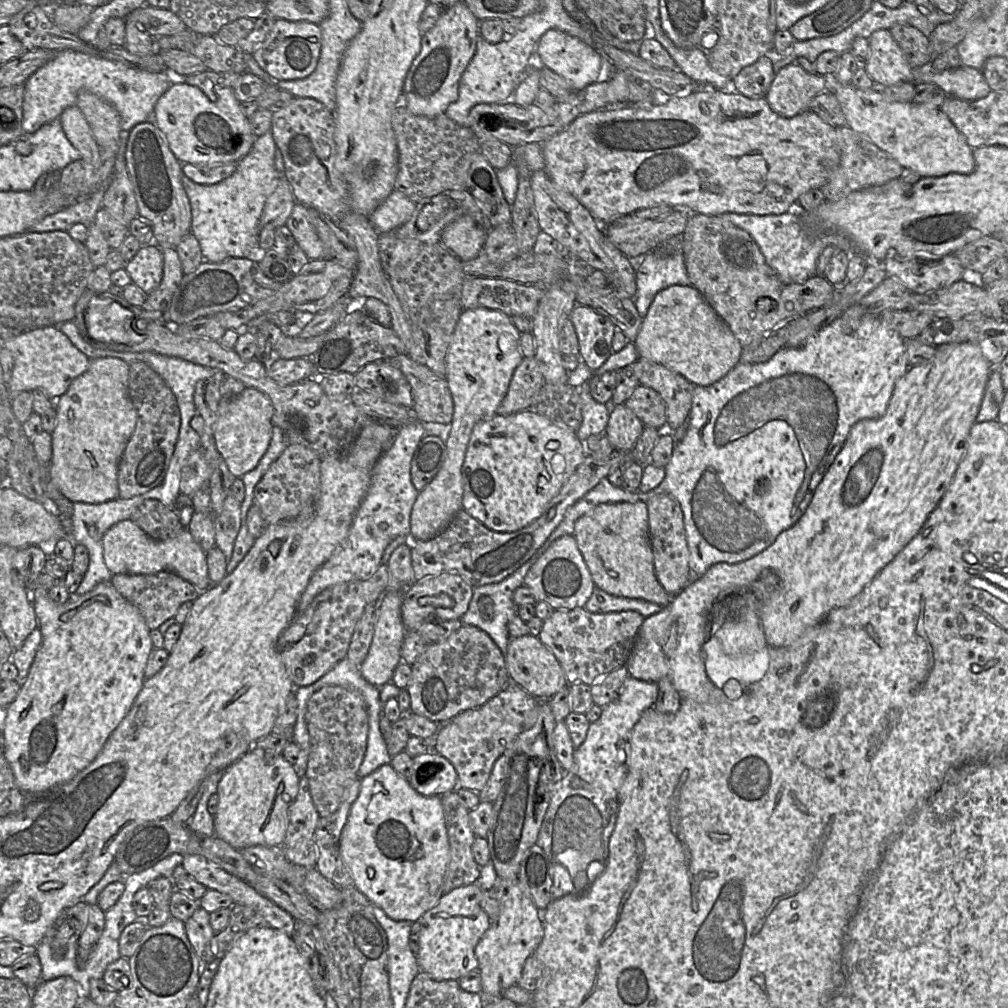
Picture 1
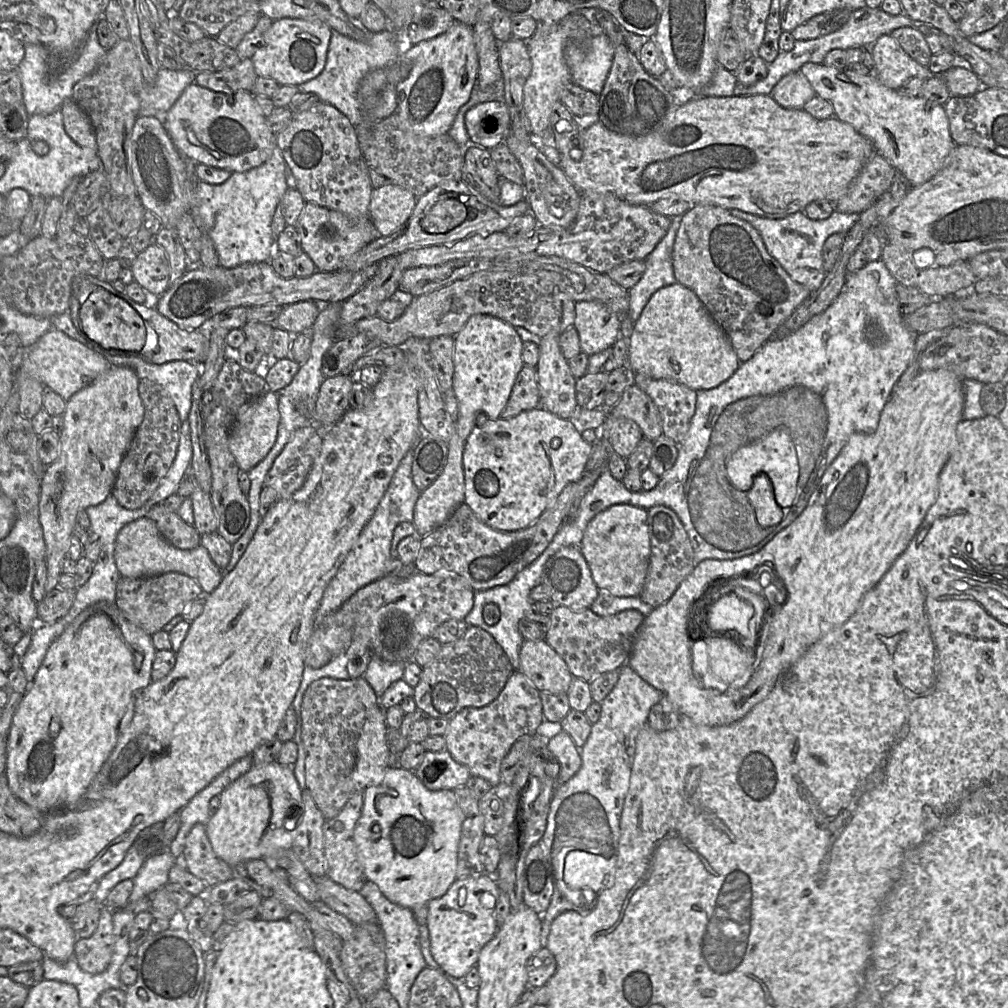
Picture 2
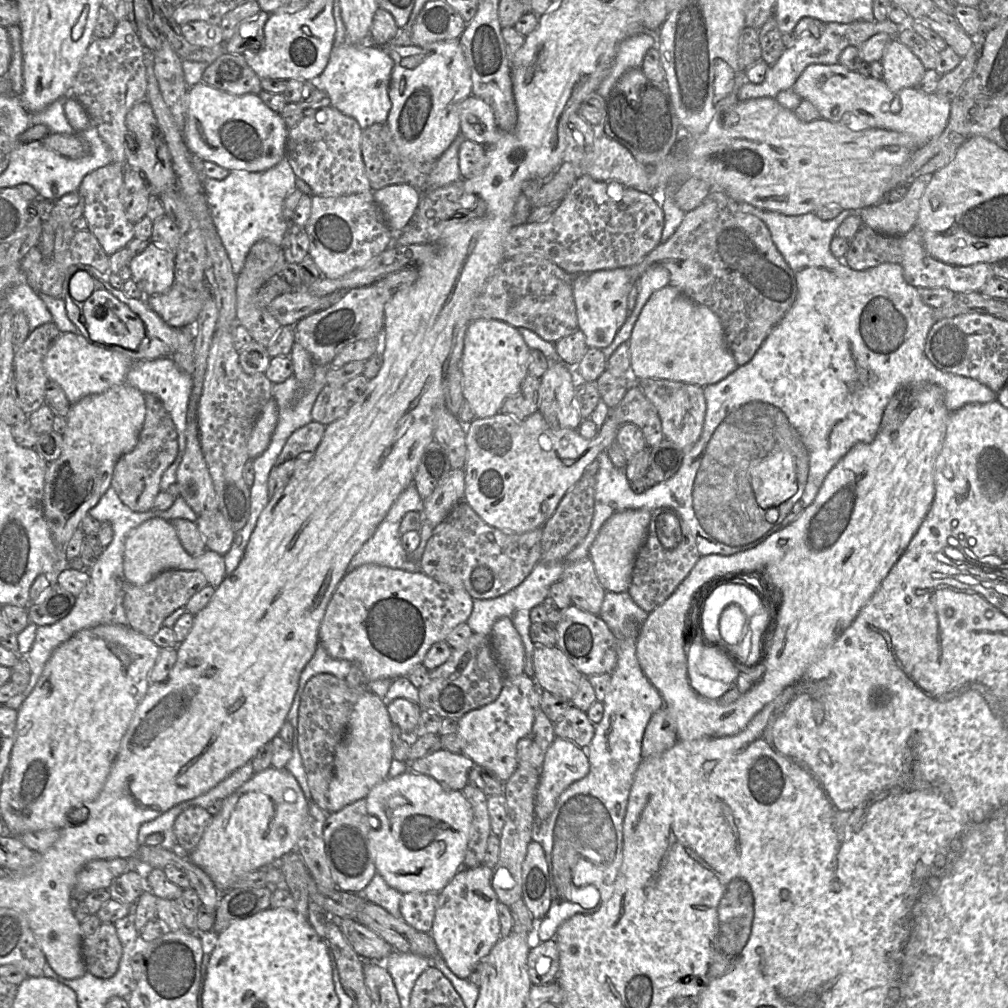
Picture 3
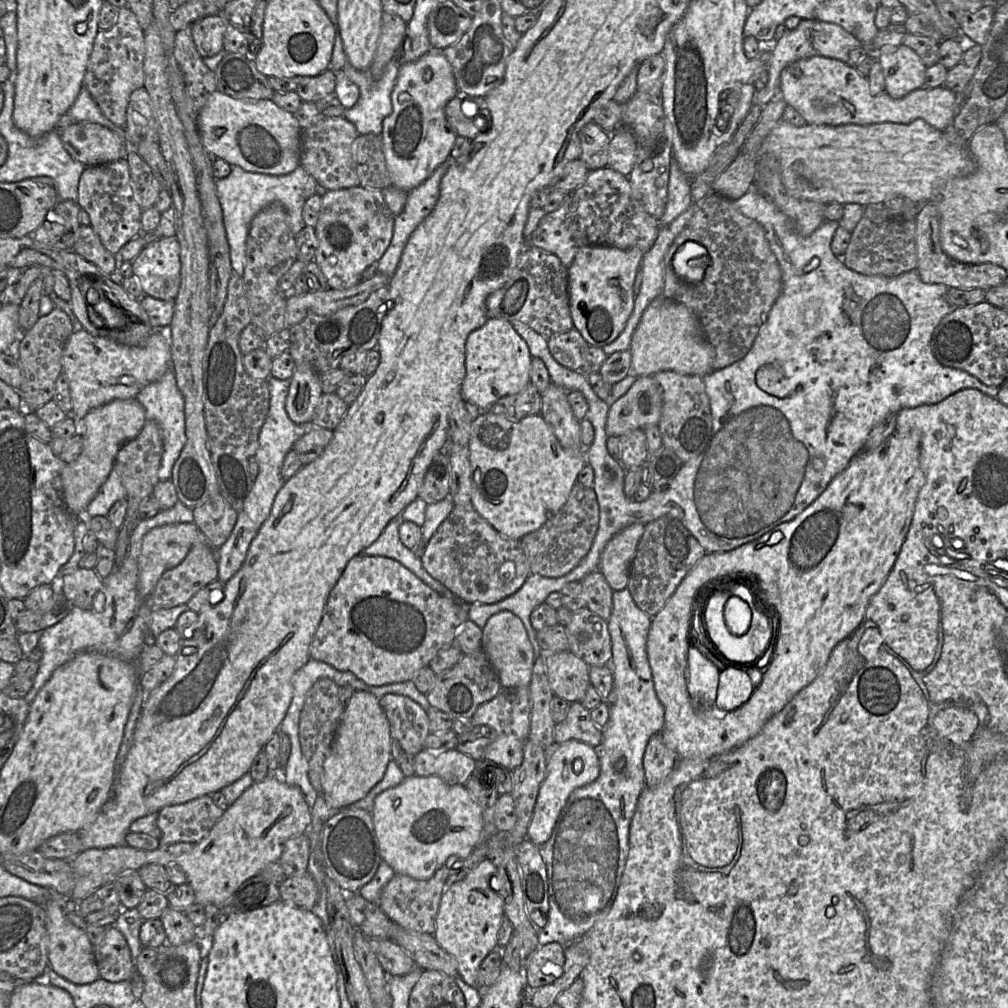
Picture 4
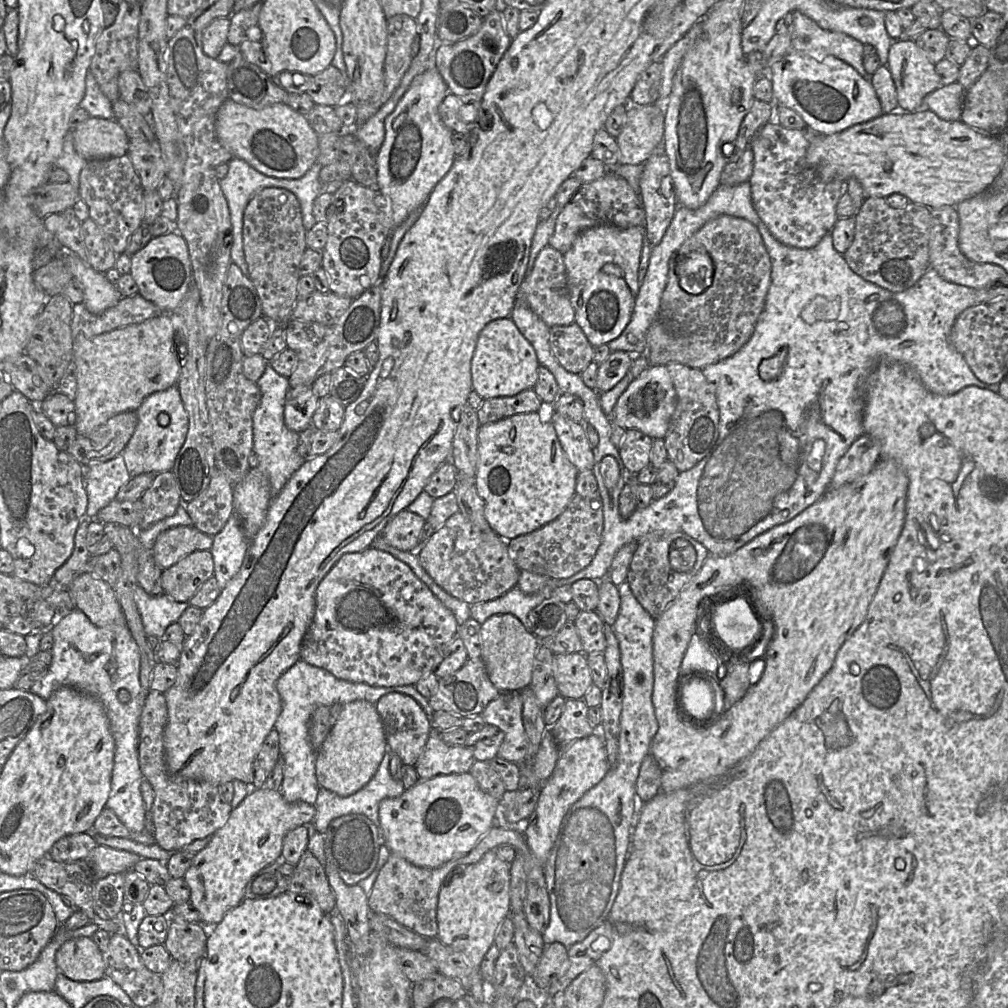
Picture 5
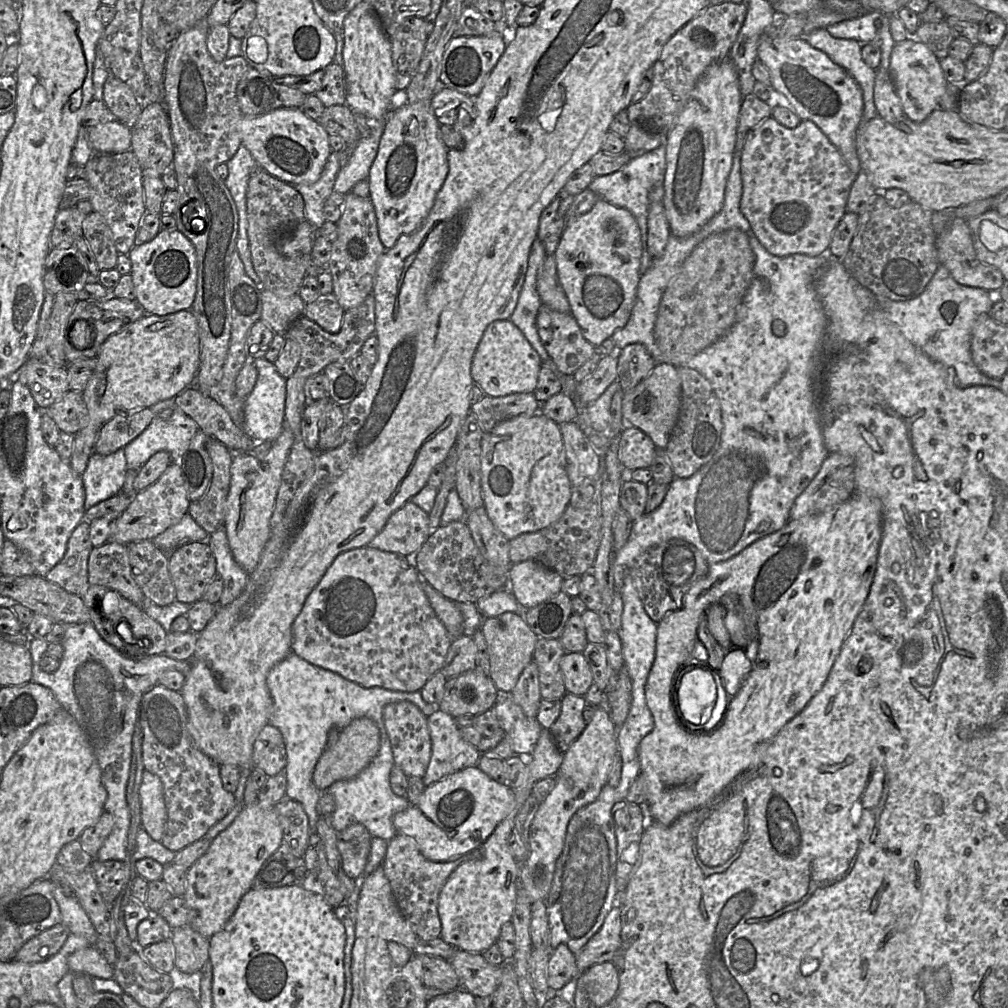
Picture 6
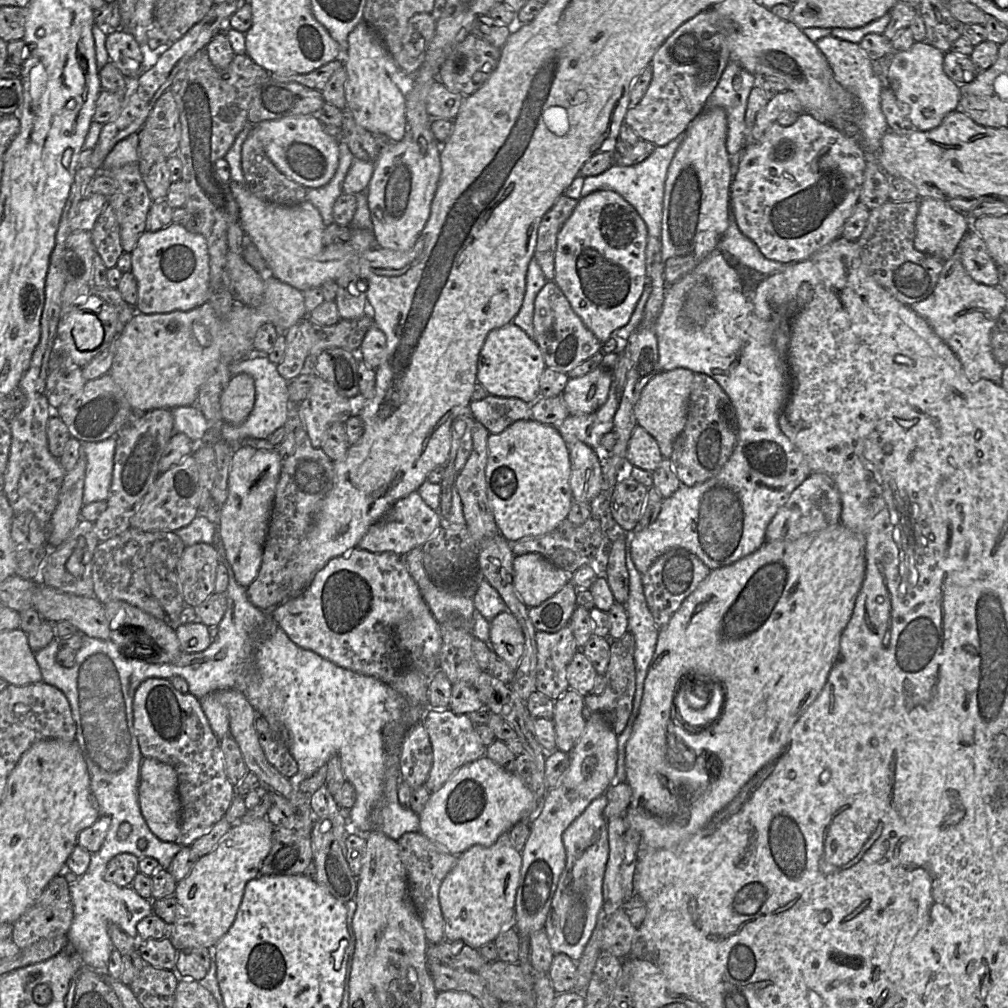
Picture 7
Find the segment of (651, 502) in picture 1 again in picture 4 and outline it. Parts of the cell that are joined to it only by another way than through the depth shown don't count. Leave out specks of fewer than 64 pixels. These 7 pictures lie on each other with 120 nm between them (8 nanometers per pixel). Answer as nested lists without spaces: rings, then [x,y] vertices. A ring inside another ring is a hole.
[[[663,516],[645,525],[628,581],[628,589],[637,606],[653,618],[706,553],[697,539],[677,518]]]

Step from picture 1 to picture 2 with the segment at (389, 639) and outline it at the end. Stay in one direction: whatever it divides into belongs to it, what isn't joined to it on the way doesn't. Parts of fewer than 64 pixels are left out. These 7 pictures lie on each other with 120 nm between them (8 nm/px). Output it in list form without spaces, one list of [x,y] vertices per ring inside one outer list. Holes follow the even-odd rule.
[[[374,655],[372,656],[363,677],[379,700],[391,684],[402,679],[405,664],[402,662],[388,662]]]

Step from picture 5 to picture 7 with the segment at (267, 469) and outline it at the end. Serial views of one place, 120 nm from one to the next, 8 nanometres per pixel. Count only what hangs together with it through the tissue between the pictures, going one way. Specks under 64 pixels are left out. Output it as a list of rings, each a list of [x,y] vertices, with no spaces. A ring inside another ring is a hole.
[[[253,351],[249,356],[233,362],[230,365],[230,373],[232,376],[240,373],[251,375],[255,382],[256,398],[253,410],[241,425],[223,424],[220,431],[221,438],[236,448],[241,446],[246,438],[267,439],[277,429],[284,427],[290,408],[289,382],[278,373],[277,365],[271,362],[267,355]]]

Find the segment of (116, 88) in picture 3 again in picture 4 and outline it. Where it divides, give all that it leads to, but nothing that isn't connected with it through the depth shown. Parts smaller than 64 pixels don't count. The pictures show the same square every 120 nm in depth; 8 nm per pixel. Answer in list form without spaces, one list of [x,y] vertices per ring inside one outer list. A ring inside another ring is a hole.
[[[128,6],[119,9],[116,23],[108,30],[99,30],[83,79],[91,97],[103,115],[114,125],[126,125],[126,109],[131,93],[144,87],[144,31]]]

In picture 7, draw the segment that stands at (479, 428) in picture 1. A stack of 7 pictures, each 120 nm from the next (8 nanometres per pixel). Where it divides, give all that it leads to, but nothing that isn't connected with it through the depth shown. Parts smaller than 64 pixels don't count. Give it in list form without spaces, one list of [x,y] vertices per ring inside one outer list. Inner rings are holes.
[[[685,368],[659,371],[645,385],[635,405],[634,413],[637,424],[655,438],[664,458],[670,459],[673,444],[685,427],[693,378],[694,373]],[[534,419],[518,420],[499,434],[490,433],[486,466],[487,495],[499,532],[509,542],[545,535],[567,518],[574,501],[570,477],[570,450],[556,426]]]

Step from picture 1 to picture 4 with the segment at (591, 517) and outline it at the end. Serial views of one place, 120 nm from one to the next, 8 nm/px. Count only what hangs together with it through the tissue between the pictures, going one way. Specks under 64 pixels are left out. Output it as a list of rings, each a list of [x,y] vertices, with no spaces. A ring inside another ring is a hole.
[[[631,524],[615,534],[605,546],[599,570],[614,591],[628,587],[630,568],[644,531],[644,524]]]

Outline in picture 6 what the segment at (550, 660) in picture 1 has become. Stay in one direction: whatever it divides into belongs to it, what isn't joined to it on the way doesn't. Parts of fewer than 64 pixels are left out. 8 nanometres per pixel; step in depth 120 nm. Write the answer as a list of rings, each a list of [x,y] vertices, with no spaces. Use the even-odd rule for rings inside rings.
[[[582,652],[565,653],[560,660],[567,693],[585,696],[593,684],[591,668]]]

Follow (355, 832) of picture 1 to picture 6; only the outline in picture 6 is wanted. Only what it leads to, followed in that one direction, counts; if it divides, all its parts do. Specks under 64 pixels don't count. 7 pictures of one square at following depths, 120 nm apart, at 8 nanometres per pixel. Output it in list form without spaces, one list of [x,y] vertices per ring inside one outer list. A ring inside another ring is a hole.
[[[474,765],[427,786],[416,803],[410,804],[407,809],[393,816],[392,823],[398,834],[415,839],[419,851],[426,859],[434,862],[447,862],[479,848],[514,808],[514,789],[494,781],[477,765]]]

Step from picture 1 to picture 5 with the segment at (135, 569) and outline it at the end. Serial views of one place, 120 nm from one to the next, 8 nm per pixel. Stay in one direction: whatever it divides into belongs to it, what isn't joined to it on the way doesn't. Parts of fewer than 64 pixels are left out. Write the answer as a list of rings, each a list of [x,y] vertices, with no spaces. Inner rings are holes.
[[[177,526],[159,534],[152,548],[154,560],[165,570],[198,550],[210,550],[213,537],[193,526]]]

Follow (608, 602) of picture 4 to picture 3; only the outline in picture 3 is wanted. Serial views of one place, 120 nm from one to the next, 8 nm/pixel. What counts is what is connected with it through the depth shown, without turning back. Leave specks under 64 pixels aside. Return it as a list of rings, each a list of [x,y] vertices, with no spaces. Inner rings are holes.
[[[590,557],[566,564],[560,581],[565,585],[572,605],[599,615],[606,590],[599,581]]]

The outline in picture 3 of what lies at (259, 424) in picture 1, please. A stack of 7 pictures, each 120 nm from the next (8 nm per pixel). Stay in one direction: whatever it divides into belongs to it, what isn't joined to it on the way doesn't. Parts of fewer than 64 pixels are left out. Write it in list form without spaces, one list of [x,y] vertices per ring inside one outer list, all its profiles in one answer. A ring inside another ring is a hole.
[[[272,397],[261,410],[247,441],[248,454],[252,460],[260,456],[269,446],[277,422],[277,403]]]

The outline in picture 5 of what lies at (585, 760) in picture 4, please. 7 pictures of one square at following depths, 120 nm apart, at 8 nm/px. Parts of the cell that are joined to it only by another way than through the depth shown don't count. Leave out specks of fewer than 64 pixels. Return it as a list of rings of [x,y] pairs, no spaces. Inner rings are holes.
[[[599,729],[590,736],[574,741],[565,749],[560,749],[552,775],[540,788],[535,810],[522,827],[515,827],[524,835],[529,850],[540,863],[546,862],[557,839],[563,817],[569,808],[597,785],[610,768]]]

